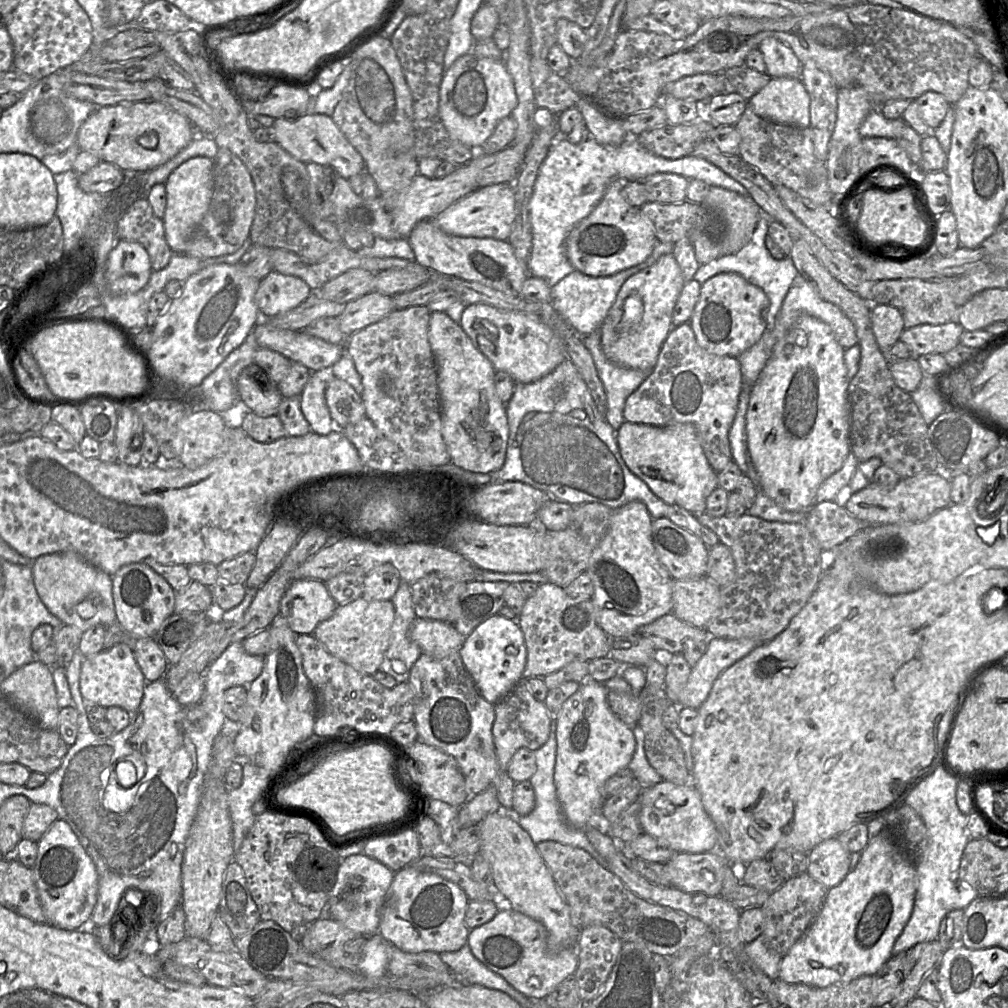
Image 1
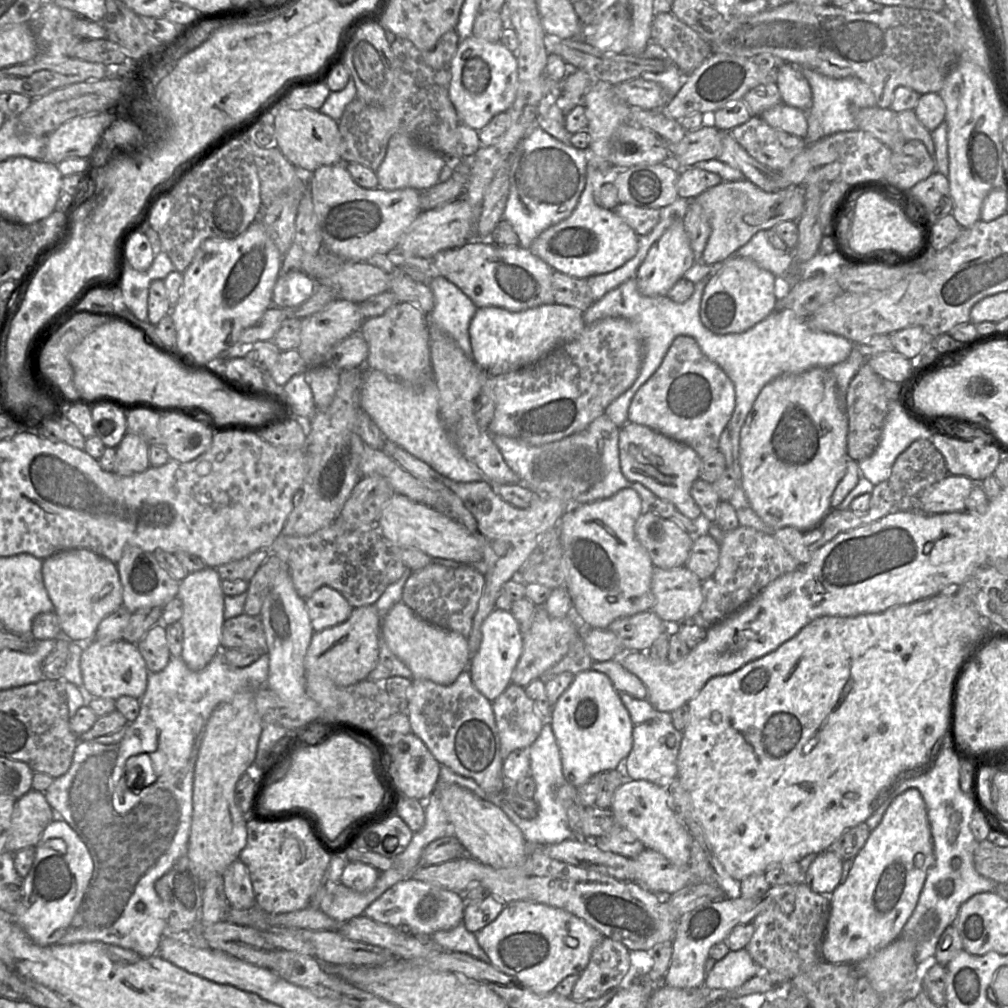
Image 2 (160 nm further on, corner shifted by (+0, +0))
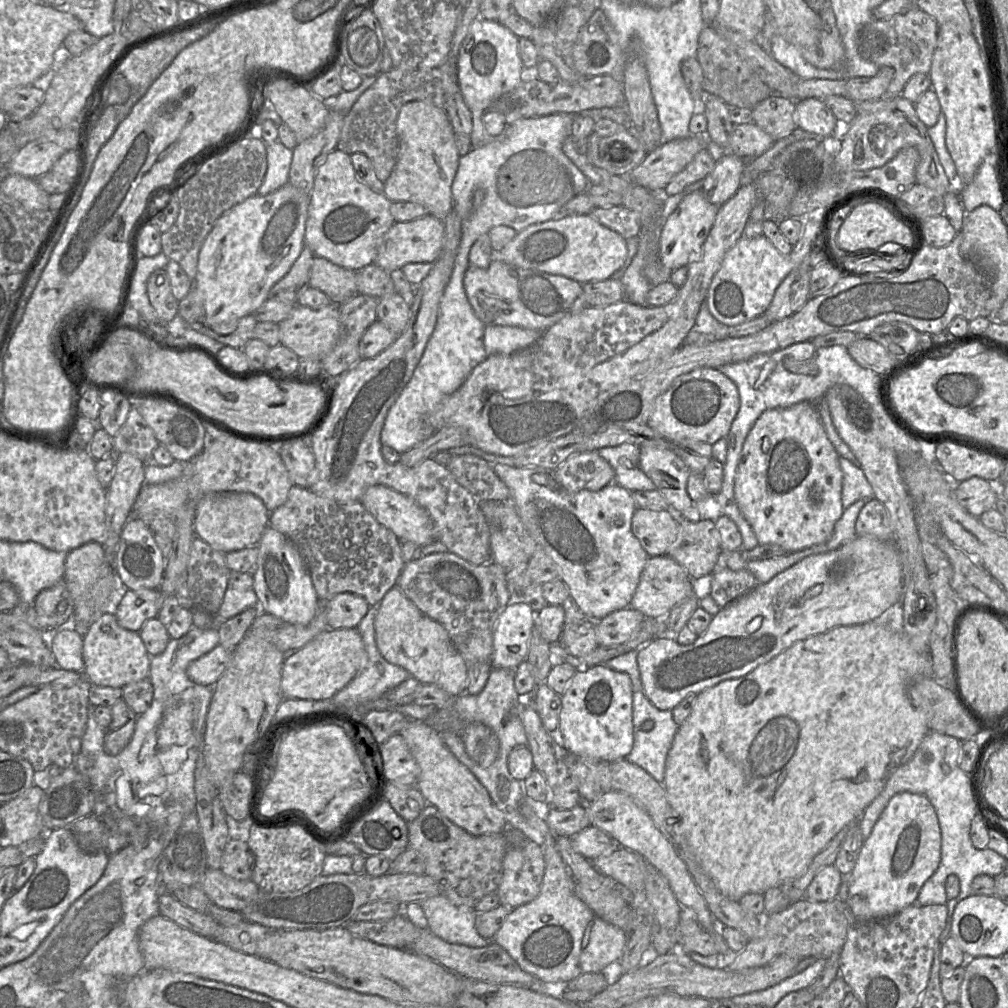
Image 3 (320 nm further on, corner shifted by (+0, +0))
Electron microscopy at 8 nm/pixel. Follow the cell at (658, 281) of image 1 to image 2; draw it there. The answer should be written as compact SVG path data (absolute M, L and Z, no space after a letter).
M683 220L674 222L651 247L644 262L639 266L635 279L637 288L645 296L667 296L669 290L684 277L696 262Z

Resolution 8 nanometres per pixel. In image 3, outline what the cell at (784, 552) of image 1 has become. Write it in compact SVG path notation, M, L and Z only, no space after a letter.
M718 568L709 577L709 595L720 608L724 608L757 585L756 577L747 569Z

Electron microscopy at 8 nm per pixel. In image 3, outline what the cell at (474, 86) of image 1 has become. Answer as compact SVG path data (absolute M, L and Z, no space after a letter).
M475 19L462 42L457 60L458 85L472 114L472 148L482 147L494 139L485 130L483 116L495 99L522 82L523 69L519 37L498 21Z

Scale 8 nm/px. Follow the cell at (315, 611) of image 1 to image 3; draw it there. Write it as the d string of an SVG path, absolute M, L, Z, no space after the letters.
M349 592L338 593L330 600L321 602L331 629L356 628L370 608L365 598Z

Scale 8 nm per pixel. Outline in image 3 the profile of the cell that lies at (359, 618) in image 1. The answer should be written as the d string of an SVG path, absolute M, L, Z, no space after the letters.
M328 628L285 658L281 672L283 698L329 700L353 680L364 660L365 648L357 628Z

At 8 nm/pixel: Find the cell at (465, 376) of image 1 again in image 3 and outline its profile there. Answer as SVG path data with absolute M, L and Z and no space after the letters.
M495 463L492 468L508 487L509 500L535 541L536 550L542 549L557 564L560 580L566 585L571 600L579 610L588 619L601 620L614 611L629 607L649 558L631 530L632 517L637 509L632 493L615 483L599 491L581 490L572 493L556 481L555 470L504 463Z

